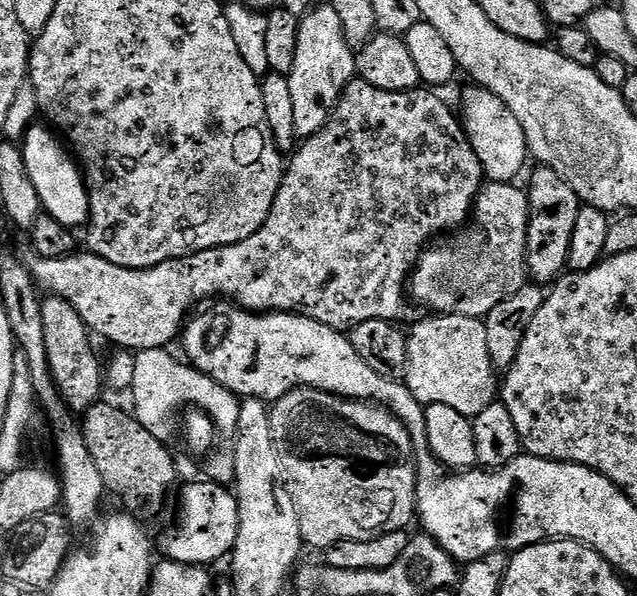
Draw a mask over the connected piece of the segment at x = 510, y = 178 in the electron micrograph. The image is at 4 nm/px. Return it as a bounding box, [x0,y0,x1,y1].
[460,86,526,184]

